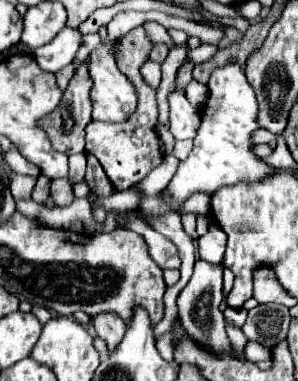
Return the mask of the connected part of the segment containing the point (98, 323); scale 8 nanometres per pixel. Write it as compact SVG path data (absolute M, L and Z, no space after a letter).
M115 314L95 316L93 318L93 328L95 328L97 336L107 342L109 352L113 352L113 348L117 348L119 340L123 340L123 336L127 332L127 324L121 318L117 318Z

